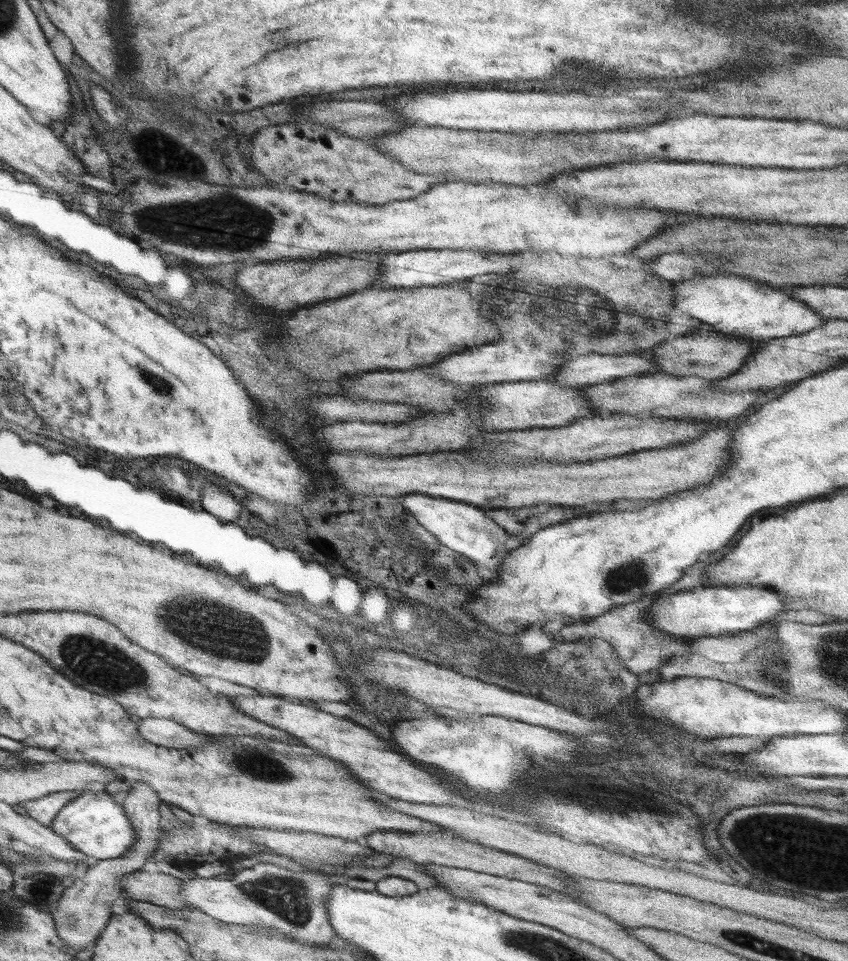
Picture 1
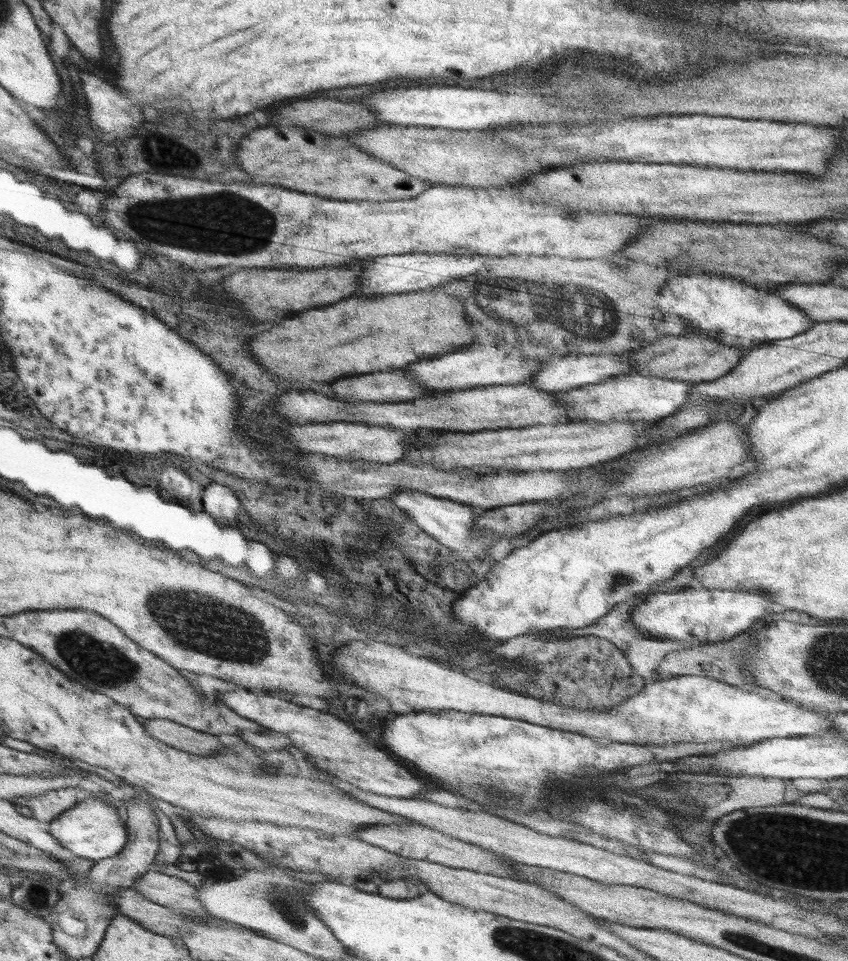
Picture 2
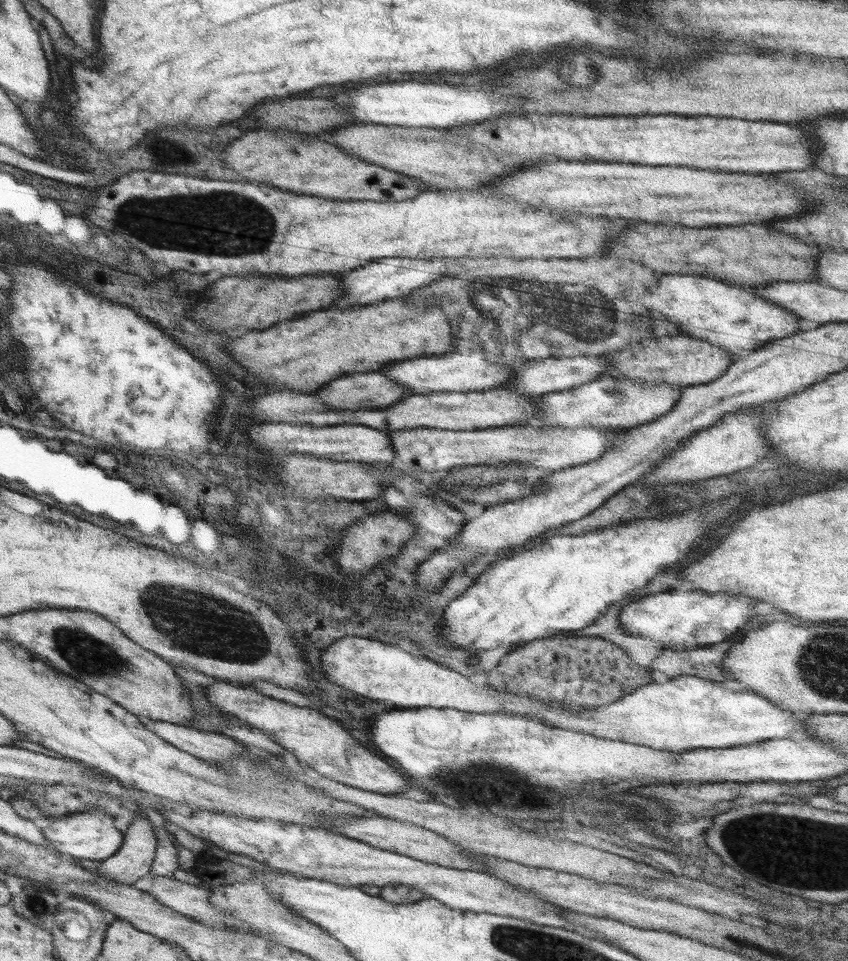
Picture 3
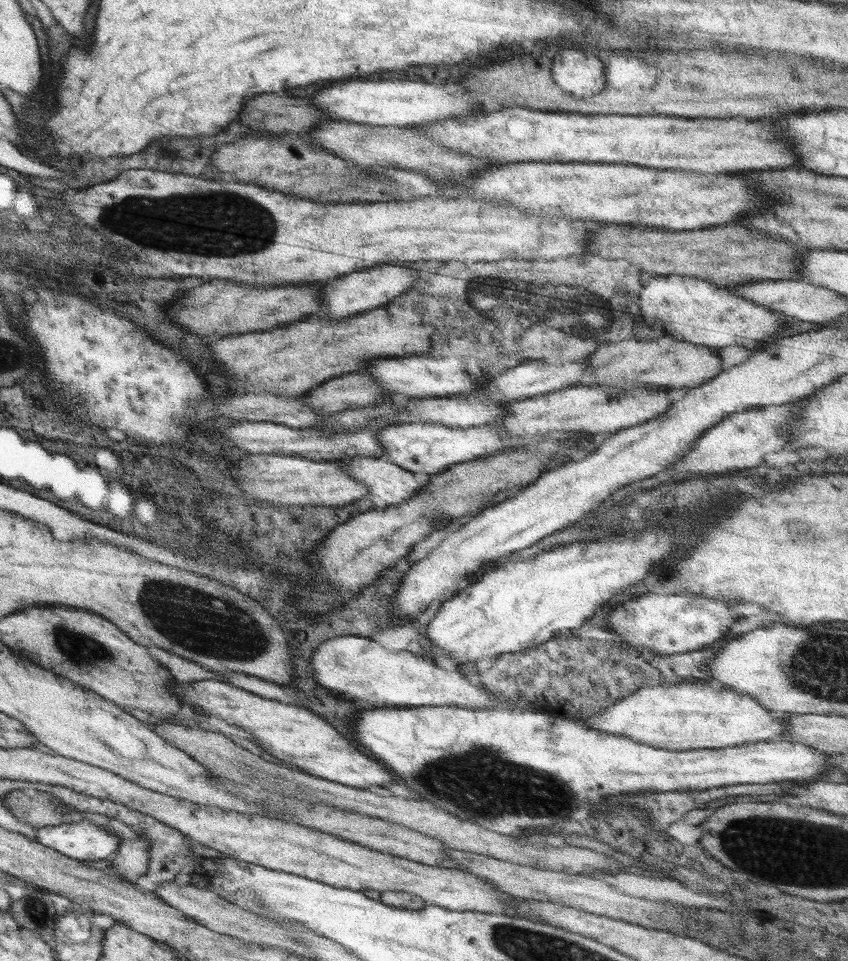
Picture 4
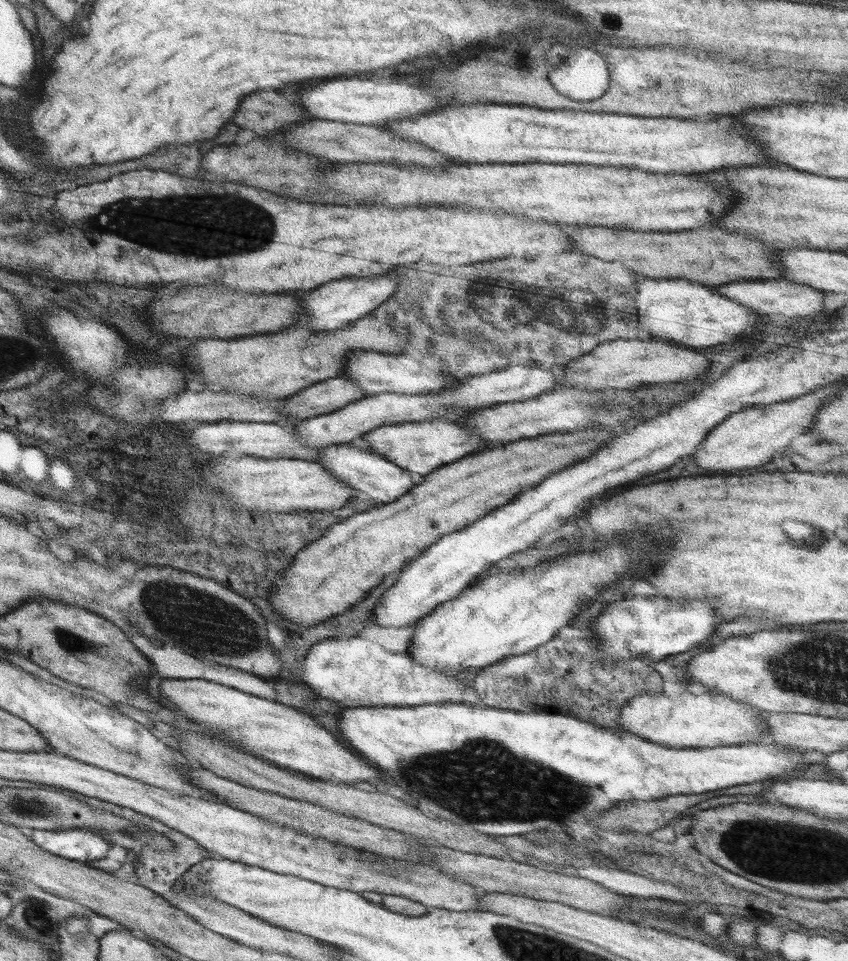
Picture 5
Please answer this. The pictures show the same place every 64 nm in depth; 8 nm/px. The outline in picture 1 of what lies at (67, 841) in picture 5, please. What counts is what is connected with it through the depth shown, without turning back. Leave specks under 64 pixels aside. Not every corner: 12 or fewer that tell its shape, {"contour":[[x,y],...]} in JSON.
{"contour":[[108,791],[80,792],[49,826],[98,860],[121,857],[136,830]]}

